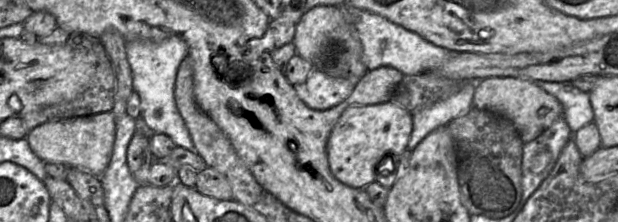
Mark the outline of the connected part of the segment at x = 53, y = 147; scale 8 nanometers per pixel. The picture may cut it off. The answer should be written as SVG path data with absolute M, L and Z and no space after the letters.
M112 111L76 117L38 126L28 133L26 139L32 151L45 163L63 164L101 177L113 156L116 121Z

